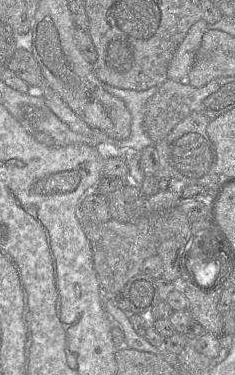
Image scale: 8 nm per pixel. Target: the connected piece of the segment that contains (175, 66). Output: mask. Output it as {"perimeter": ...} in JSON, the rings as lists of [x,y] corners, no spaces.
{"perimeter":[[[202,19],[190,27],[168,65],[168,79],[177,82],[186,81],[194,65],[195,55],[201,45],[202,37],[207,30],[210,30],[209,24]]]}

